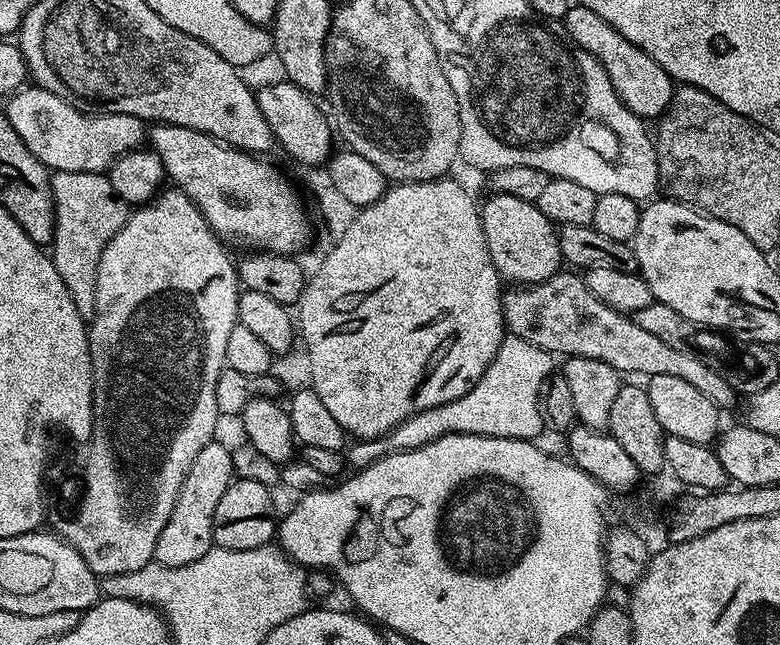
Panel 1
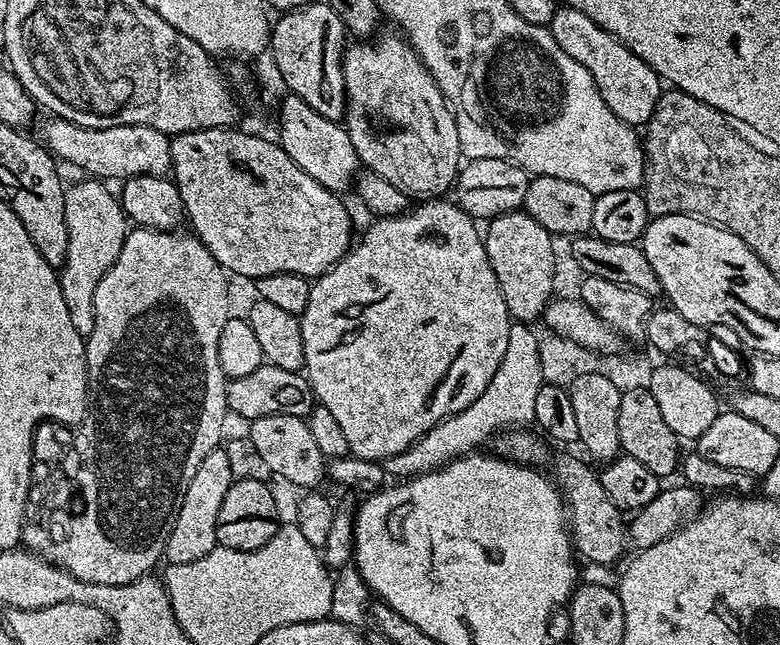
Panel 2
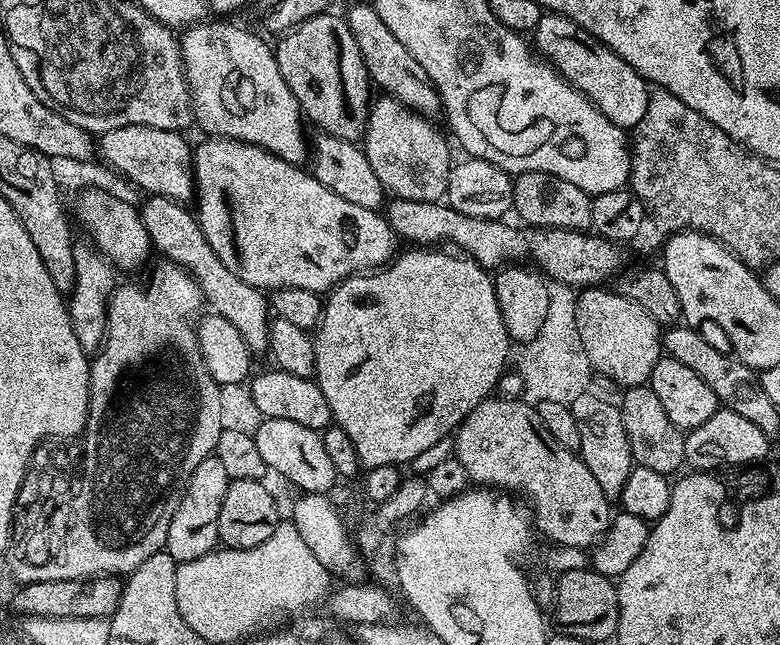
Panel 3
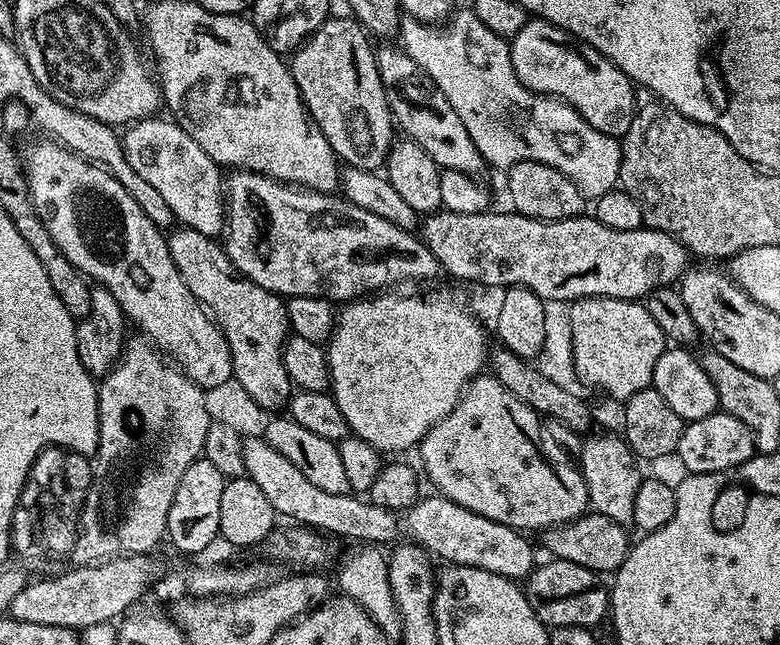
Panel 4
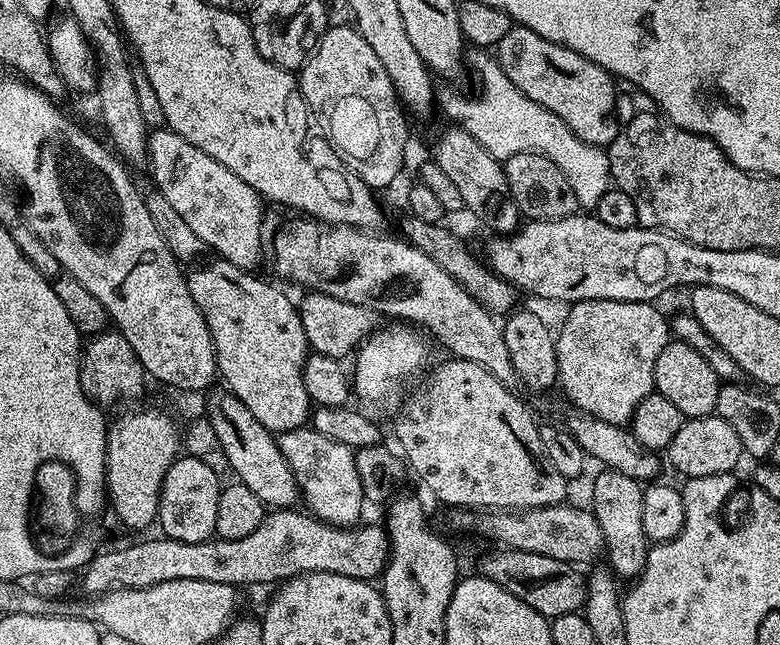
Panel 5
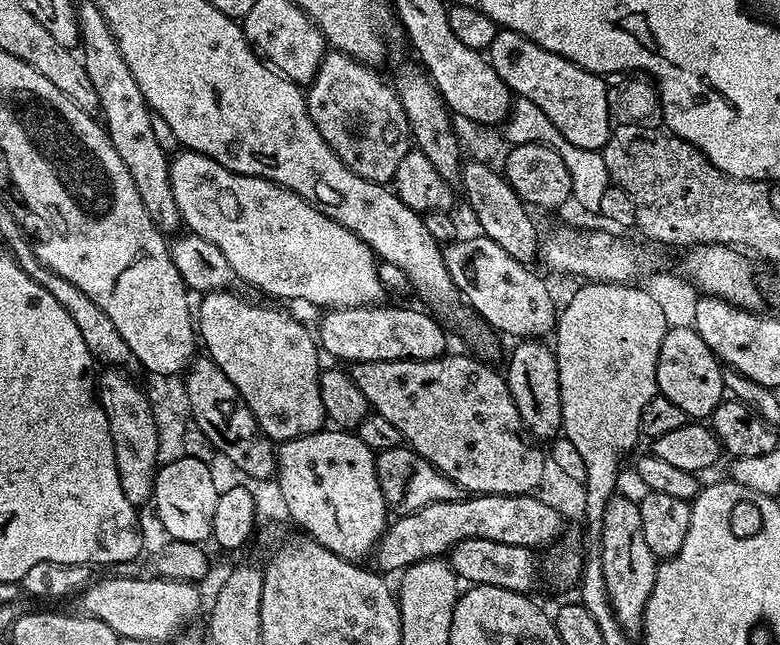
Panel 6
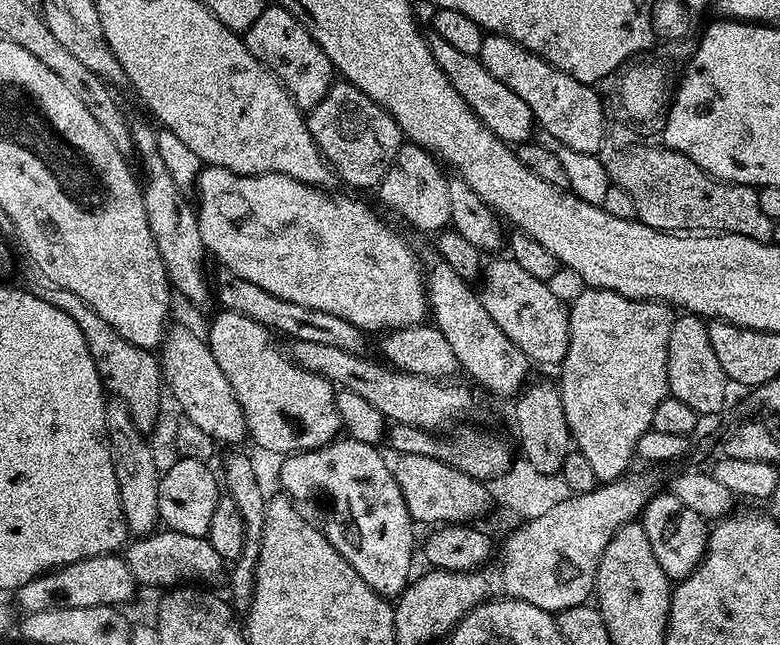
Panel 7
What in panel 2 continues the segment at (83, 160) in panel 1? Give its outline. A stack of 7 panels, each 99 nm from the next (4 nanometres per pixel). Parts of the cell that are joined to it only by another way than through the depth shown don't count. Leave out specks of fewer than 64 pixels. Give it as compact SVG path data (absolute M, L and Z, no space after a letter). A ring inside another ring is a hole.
M59 118L49 119L43 143L57 161L77 164L81 173L104 182L123 182L130 176L168 176L172 166L172 142L164 132L150 126L83 128Z

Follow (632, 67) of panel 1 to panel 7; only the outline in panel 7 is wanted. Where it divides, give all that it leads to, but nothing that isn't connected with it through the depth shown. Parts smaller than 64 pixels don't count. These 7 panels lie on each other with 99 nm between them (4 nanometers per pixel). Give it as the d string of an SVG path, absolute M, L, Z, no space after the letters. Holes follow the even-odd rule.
M496 32L485 35L479 58L482 66L486 66L502 86L514 90L514 94L530 106L532 117L543 132L554 134L554 138L570 146L570 150L591 156L599 153L606 131L606 109L601 93L593 85L578 82L578 78L550 66L550 62L526 50L526 46Z

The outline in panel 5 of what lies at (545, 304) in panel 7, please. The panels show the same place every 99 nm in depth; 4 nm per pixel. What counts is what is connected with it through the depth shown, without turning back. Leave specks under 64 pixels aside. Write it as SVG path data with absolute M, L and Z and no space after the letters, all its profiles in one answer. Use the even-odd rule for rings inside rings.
M411 214L405 215L405 217L405 220L400 224L401 230L399 229L399 231L406 237L408 243L413 244L418 250L422 250L430 258L434 258L434 262L438 262L438 266L442 266L442 270L446 270L446 274L450 274L450 278L454 278L460 283L489 312L493 314L501 314L500 312L508 314L517 307L517 289L496 275L483 259L475 260L468 253L467 246L450 229L444 228L445 225L443 223L431 224L430 222L422 222L422 218Z

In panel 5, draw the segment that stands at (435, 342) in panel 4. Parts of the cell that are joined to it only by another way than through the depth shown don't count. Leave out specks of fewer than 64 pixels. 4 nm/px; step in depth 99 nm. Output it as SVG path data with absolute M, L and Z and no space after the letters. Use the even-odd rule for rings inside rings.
M402 322L388 324L390 325L386 328L377 327L376 331L355 349L356 369L351 369L350 372L355 399L360 399L359 407L373 418L381 418L380 416L386 415L387 412L395 413L401 407L402 397L405 395L404 383L429 367L428 344L419 336L421 333L415 327Z

